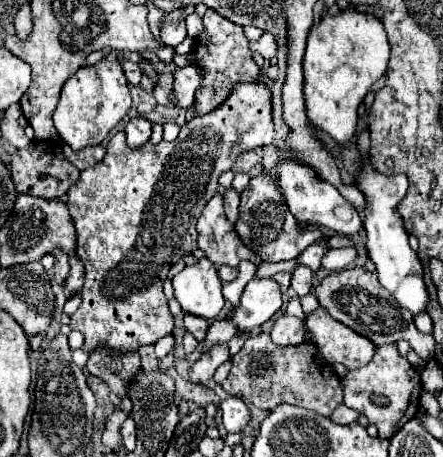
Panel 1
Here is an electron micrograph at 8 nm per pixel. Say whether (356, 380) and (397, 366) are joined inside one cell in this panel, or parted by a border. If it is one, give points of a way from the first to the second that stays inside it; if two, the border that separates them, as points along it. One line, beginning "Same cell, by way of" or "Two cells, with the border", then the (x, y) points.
Same cell, by way of (377, 371)

